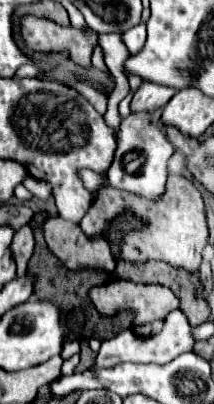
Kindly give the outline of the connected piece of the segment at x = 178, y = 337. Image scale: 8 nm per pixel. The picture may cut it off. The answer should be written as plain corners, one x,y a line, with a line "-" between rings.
171,311
167,315
167,321
165,321
165,327
159,335
155,337
143,337
139,339
139,335
135,335
131,329
127,331
121,331
117,337
113,339
107,339
101,343
101,349
95,357
95,363
93,363
93,369
109,369
109,367
115,367
119,363
169,363
171,359
175,359
177,355
183,355
183,353
189,353
193,351
193,347
197,345
195,337
193,337
193,325
189,325
187,317
183,315
183,311

